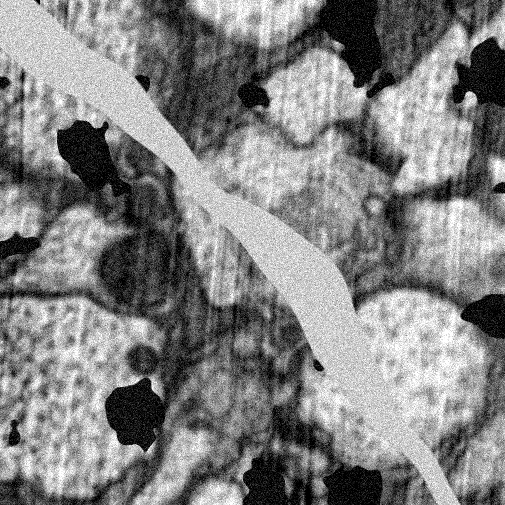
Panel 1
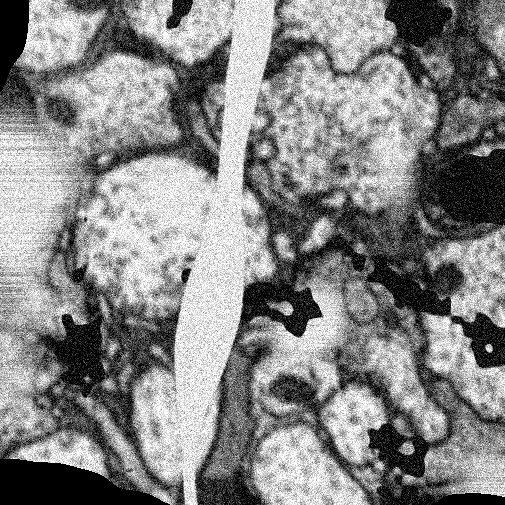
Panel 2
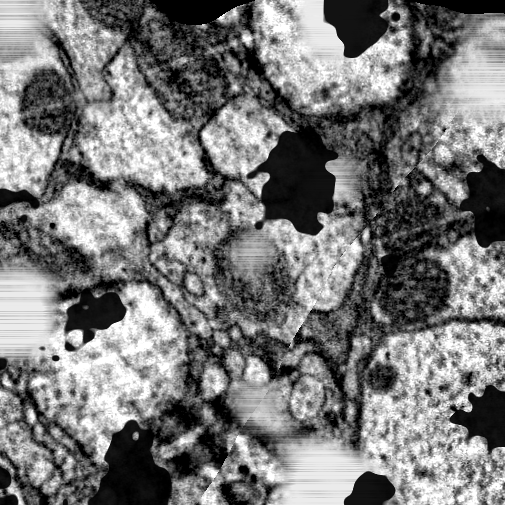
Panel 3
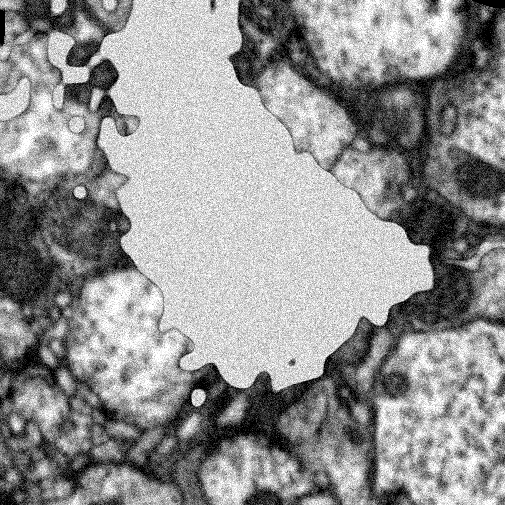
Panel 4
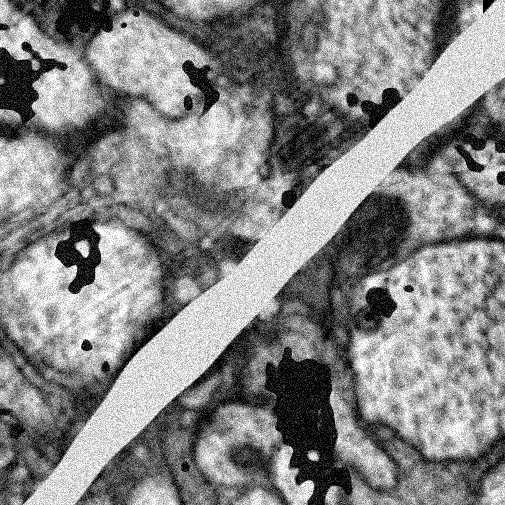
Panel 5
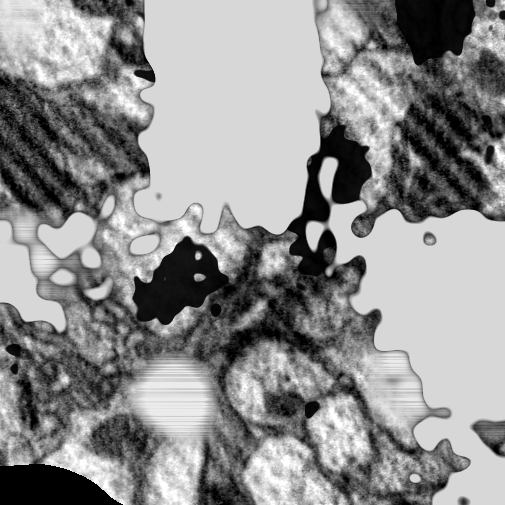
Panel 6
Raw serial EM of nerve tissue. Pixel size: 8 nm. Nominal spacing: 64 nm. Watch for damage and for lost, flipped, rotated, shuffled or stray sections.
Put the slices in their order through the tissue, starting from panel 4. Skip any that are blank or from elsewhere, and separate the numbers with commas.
4, 6, 3, 5, 1, 2

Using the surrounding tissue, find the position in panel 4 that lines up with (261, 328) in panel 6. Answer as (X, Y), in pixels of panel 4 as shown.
(238, 423)

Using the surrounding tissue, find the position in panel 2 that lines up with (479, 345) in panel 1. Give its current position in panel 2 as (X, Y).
(94, 200)

